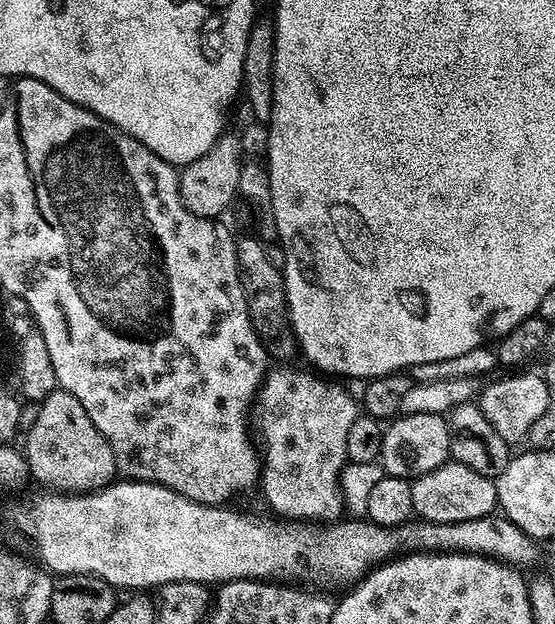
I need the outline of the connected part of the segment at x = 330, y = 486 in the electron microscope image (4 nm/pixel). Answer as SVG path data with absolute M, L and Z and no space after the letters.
M277 366L274 372L273 369L266 371L261 387L257 389L257 399L254 400L251 409L251 424L255 429L256 439L259 441L259 459L262 463L259 489L261 488L262 494L265 495L266 502L273 507L272 515L274 517L284 518L290 522L336 522L342 519L345 507L344 498L341 495L341 472L347 463L347 430L351 426L351 422L355 422L355 418L359 414L359 400L356 395L352 396L341 385L344 383L338 382L336 379L326 378L313 370L300 372L297 368L289 367L293 366Z

